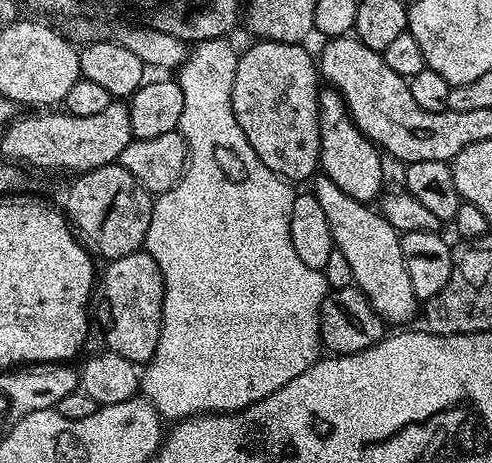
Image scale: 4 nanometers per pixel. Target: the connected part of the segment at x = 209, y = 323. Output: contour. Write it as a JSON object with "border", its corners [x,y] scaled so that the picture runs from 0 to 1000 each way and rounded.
{"border":[[[441,80],[429,89],[400,91],[380,112],[358,158],[366,197],[374,197],[374,248],[366,248],[360,285],[370,289],[378,315],[386,320],[386,343],[368,387],[337,417],[319,419],[309,456],[309,482],[301,482],[301,508],[293,531],[295,544],[317,559],[325,577],[325,594],[333,611],[333,654],[329,657],[329,704],[325,732],[317,741],[317,758],[309,775],[295,782],[285,806],[285,849],[309,868],[317,888],[339,911],[360,914],[380,901],[398,901],[415,892],[482,892],[486,883],[502,883],[512,870],[569,844],[577,827],[593,827],[602,810],[618,810],[626,793],[634,793],[657,769],[659,747],[650,715],[650,672],[667,631],[663,596],[652,581],[624,577],[602,551],[602,533],[593,533],[589,475],[593,473],[593,438],[602,408],[579,382],[565,380],[512,326],[512,309],[496,300],[496,283],[488,283],[488,266],[480,266],[480,248],[472,240],[472,179],[480,171],[486,108],[467,99],[465,86]]]}

